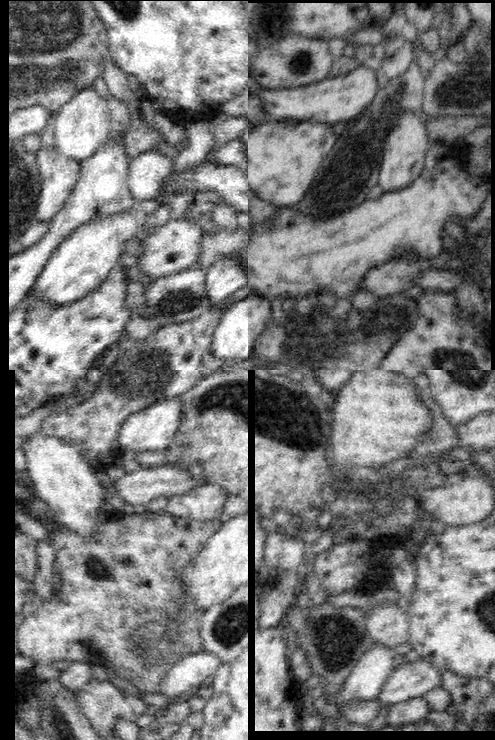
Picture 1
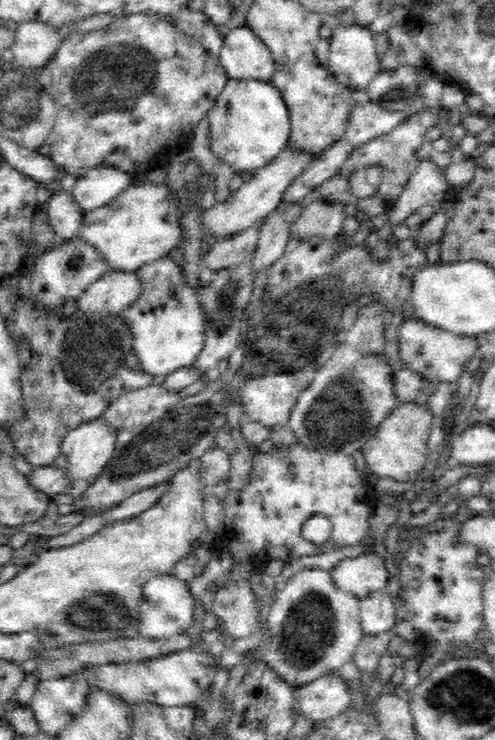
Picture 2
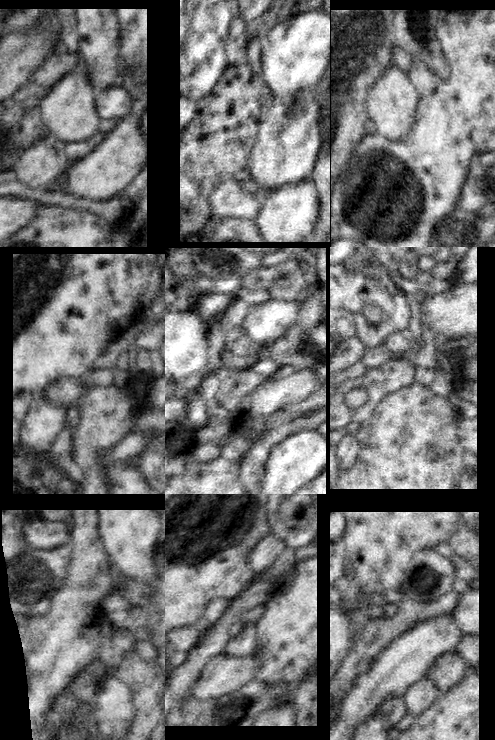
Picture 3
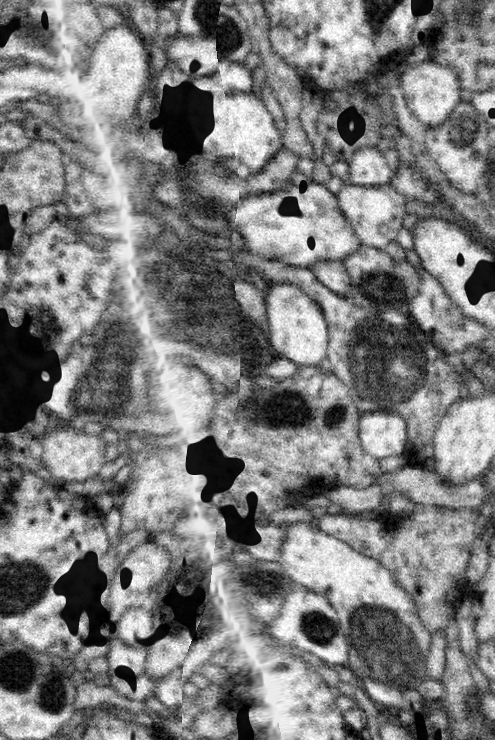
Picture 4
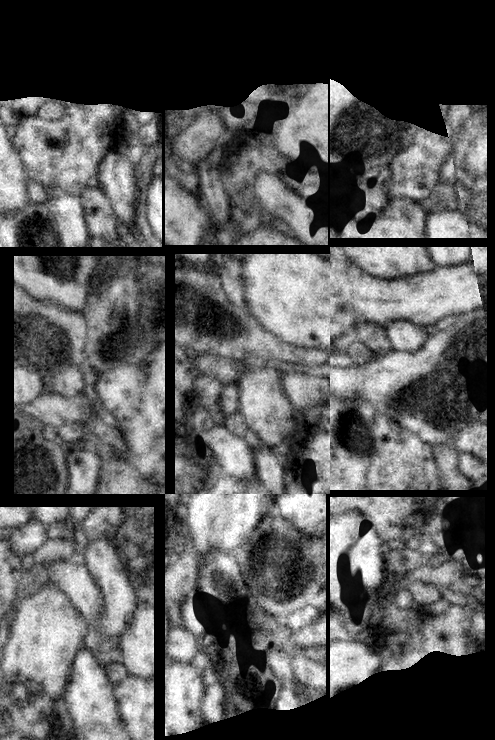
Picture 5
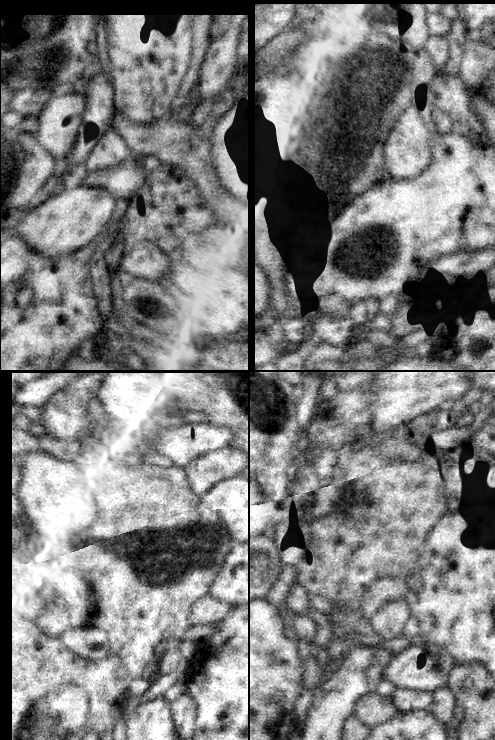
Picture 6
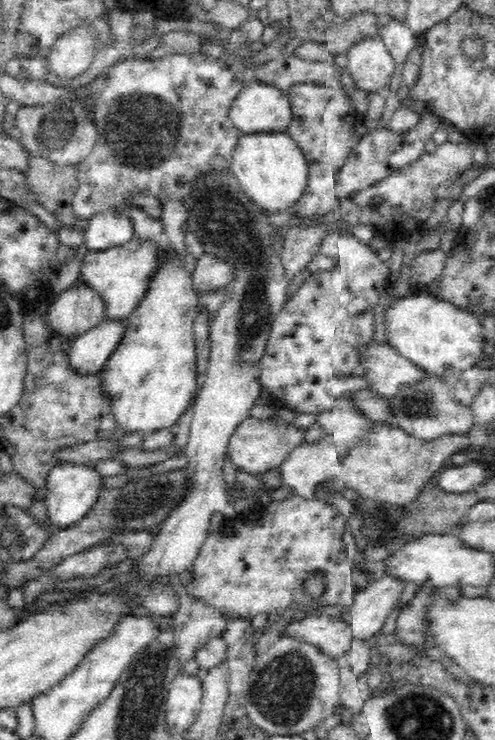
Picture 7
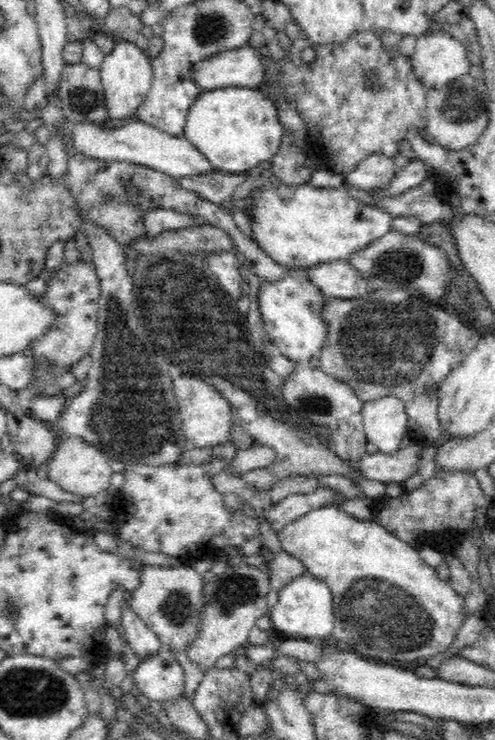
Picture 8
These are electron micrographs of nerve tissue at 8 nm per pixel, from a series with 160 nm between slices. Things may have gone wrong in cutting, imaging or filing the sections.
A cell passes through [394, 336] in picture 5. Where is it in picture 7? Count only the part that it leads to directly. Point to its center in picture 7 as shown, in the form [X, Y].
[209, 274]

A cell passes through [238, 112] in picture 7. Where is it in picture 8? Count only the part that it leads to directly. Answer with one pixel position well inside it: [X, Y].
[240, 68]

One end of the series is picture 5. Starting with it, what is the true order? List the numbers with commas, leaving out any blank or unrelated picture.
5, 7, 2, 8, 4, 1, 6, 3

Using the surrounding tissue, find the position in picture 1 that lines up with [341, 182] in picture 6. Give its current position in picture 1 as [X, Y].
[340, 213]

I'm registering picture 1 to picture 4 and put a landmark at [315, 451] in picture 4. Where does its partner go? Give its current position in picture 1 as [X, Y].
[219, 447]

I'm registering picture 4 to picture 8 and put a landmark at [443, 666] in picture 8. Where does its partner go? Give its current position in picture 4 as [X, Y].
[436, 711]

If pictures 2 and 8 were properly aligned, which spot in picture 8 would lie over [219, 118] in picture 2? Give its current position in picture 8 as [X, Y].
[275, 127]

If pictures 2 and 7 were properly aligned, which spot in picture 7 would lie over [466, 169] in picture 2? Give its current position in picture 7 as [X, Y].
[475, 213]

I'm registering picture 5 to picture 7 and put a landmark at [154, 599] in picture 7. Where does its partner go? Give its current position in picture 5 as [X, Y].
[106, 339]

